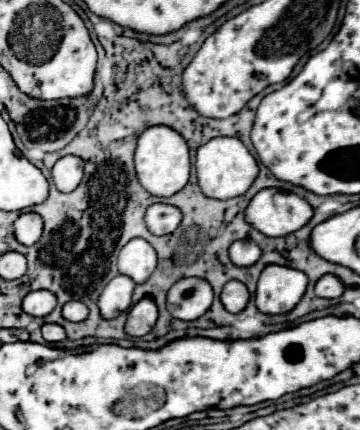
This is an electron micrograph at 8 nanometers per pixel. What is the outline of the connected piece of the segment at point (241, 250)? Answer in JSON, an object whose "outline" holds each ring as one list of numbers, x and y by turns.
{"outline":[[237,240,229,246,229,260,237,268,249,268,261,258,261,250,251,240]]}

